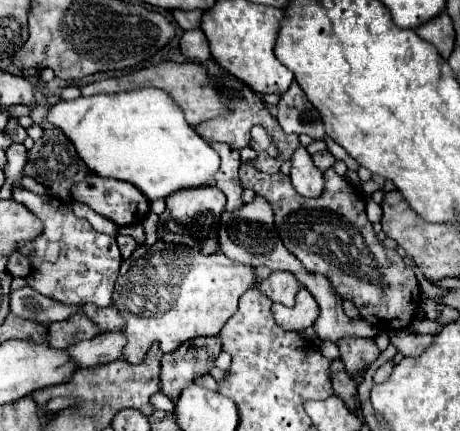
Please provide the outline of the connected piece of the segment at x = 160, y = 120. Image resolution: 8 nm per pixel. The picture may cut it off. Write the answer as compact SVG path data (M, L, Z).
M140 88L132 92L116 92L116 94L96 94L96 96L80 96L76 100L58 102L50 108L48 120L58 126L76 146L78 156L86 162L86 166L100 176L118 178L134 184L148 202L164 200L174 192L214 186L214 176L220 166L218 152L210 146L208 140L198 136L194 128L184 120L182 110L174 104L174 100L158 90L158 88Z

